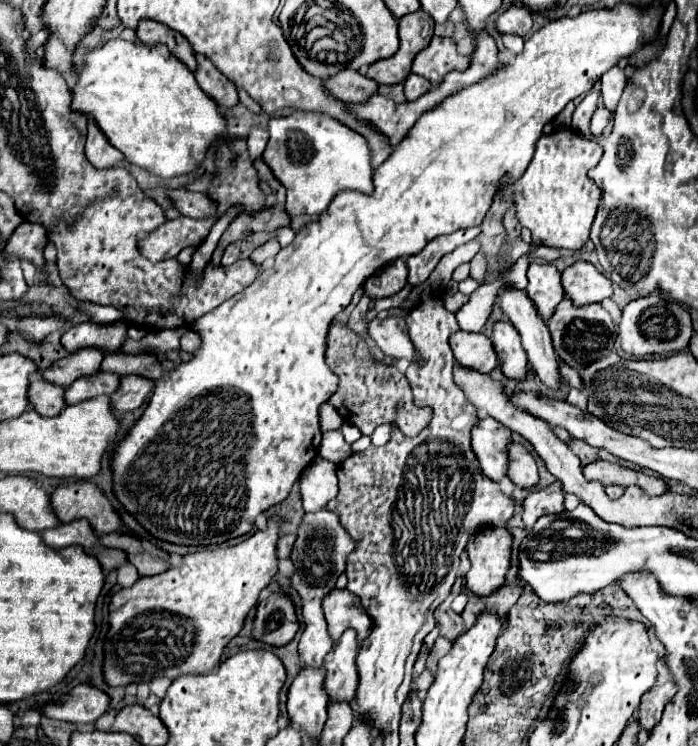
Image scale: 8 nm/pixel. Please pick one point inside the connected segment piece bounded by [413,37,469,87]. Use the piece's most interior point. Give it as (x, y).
(434, 62)

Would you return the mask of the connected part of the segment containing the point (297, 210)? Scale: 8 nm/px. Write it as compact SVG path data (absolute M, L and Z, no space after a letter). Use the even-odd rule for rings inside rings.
M293 111L285 117L269 119L269 143L263 151L263 161L269 165L275 179L287 189L287 211L291 215L319 215L323 213L331 199L345 189L355 189L361 193L373 193L373 169L369 163L369 145L363 135L349 129L347 125L335 121L327 113L307 113Z

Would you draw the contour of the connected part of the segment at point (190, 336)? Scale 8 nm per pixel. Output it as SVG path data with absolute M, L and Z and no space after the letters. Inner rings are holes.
M185 331L181 337L179 337L179 343L181 343L181 349L183 351L195 351L195 347L199 345L199 335L193 333L193 331Z

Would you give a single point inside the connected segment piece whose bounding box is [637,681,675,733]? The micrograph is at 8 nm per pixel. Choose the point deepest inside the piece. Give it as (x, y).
(652, 705)

